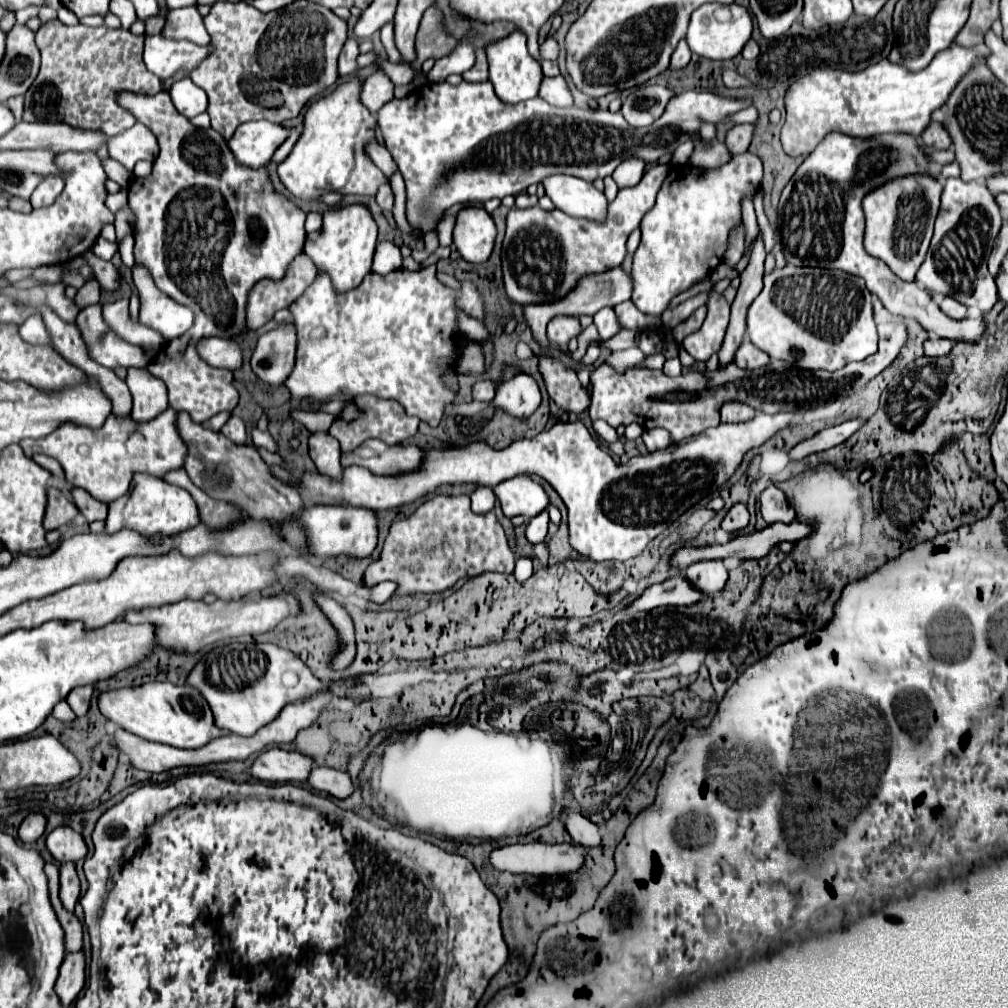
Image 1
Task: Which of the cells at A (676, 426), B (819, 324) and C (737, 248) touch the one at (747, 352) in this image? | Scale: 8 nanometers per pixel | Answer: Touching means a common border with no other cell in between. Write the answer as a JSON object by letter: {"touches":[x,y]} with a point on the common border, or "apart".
{"A":{"touches":[753,369]},"B":{"touches":[758,348]},"C":"apart"}

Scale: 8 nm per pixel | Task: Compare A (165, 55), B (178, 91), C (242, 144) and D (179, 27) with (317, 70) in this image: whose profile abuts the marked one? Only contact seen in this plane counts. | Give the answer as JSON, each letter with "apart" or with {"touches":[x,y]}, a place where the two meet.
{"A":{"touches":[205,59]},"B":{"touches":[202,89]},"C":{"touches":[254,120]},"D":{"touches":[206,30]}}

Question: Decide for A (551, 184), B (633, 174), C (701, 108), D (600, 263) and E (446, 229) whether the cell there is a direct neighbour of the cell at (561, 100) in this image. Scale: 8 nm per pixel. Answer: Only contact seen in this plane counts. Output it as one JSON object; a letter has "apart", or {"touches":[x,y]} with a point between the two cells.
{"A":"apart","B":"apart","C":{"touches":[552,104]},"D":"apart","E":"apart"}

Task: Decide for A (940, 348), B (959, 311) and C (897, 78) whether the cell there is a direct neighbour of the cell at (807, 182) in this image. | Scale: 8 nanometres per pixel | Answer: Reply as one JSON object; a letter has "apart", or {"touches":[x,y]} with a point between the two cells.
{"A":{"touches":[941,338]},"B":{"touches":[949,316]},"C":{"touches":[861,138]}}

